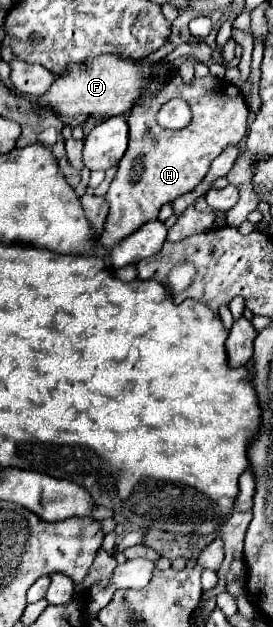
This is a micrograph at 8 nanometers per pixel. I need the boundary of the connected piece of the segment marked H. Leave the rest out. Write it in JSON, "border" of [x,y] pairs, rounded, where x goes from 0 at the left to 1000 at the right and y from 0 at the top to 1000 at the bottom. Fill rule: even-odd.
{"border":[[[634,115],[582,150],[495,166],[465,182],[473,236],[443,252],[429,281],[385,313],[399,322],[399,344],[363,376],[370,392],[407,399],[436,383],[568,351],[597,325],[619,325],[663,309],[700,306],[751,284],[773,258],[832,233],[868,233],[890,223],[905,211],[905,182],[912,175],[875,140],[773,118],[751,124],[714,124],[700,134],[670,134],[663,121]],[[626,156],[670,156],[707,179],[700,198],[648,211],[604,207],[568,195],[582,172]]]}

